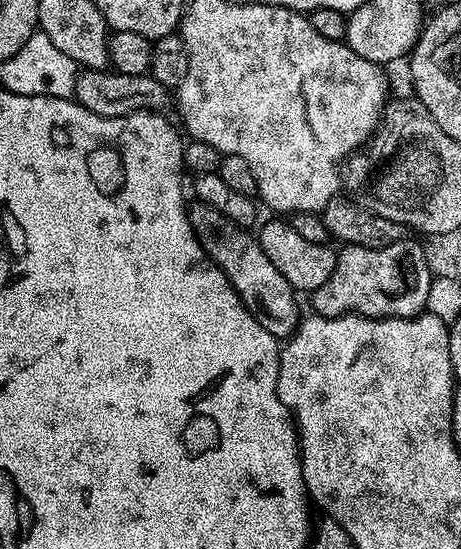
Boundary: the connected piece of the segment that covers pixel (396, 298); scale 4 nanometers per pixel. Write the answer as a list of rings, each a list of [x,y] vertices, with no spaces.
[[[401,238],[392,244],[387,244],[381,248],[367,248],[350,244],[341,247],[336,252],[336,265],[334,274],[318,286],[316,292],[311,293],[311,311],[317,316],[397,316],[406,318],[407,316],[421,315],[428,307],[428,295],[430,294],[430,282],[432,281],[433,269],[428,269],[428,260],[424,257],[424,248],[420,244],[415,244],[409,238]]]

